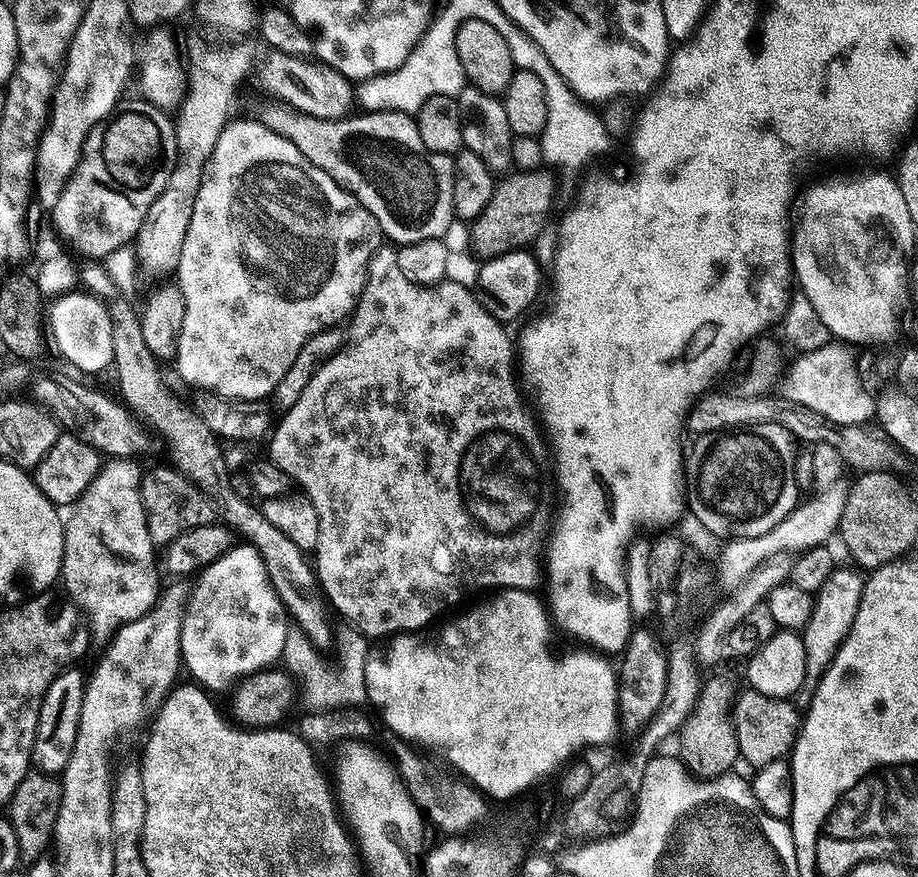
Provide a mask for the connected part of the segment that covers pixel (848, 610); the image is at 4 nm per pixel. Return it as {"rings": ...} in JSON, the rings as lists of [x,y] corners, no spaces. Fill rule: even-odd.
{"rings":[[[840,568],[824,580],[818,595],[815,597],[816,605],[811,605],[807,620],[802,624],[802,635],[806,646],[806,678],[802,682],[798,693],[801,705],[812,703],[812,695],[816,692],[824,671],[832,665],[832,659],[838,654],[842,642],[848,637],[856,611],[860,605],[860,594],[863,588],[862,576],[859,571],[851,572],[848,568]]]}

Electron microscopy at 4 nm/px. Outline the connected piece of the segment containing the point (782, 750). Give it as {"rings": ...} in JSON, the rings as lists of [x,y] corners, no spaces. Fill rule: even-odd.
{"rings":[[[744,690],[736,697],[735,705],[731,711],[730,724],[736,727],[734,737],[739,748],[739,755],[748,759],[752,766],[763,766],[775,760],[784,760],[796,747],[796,738],[800,735],[802,723],[801,713],[796,713],[797,705],[791,699],[779,700],[770,698],[766,694],[758,694],[751,690]]]}

